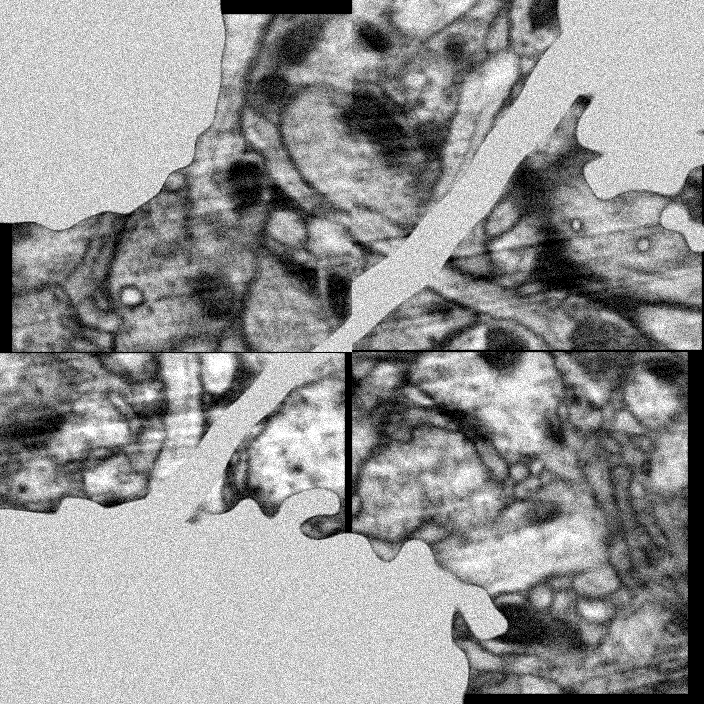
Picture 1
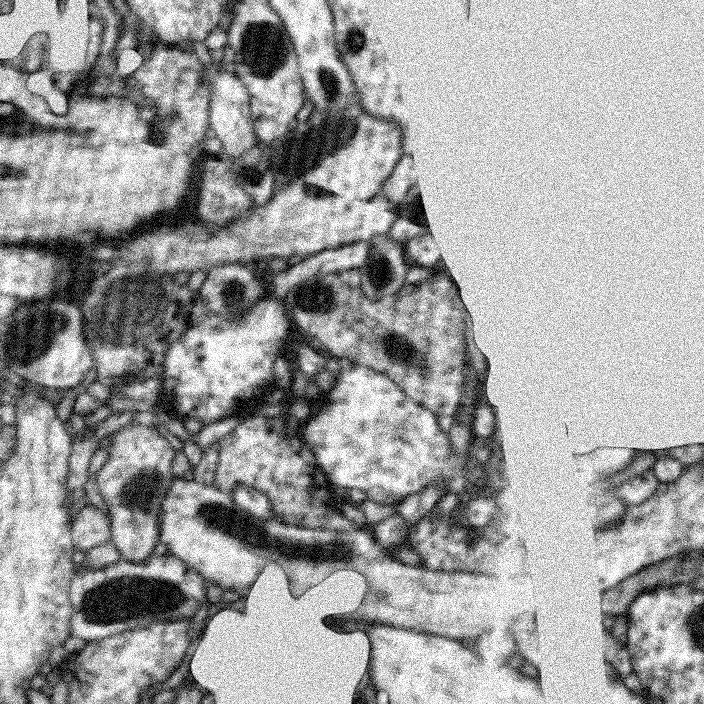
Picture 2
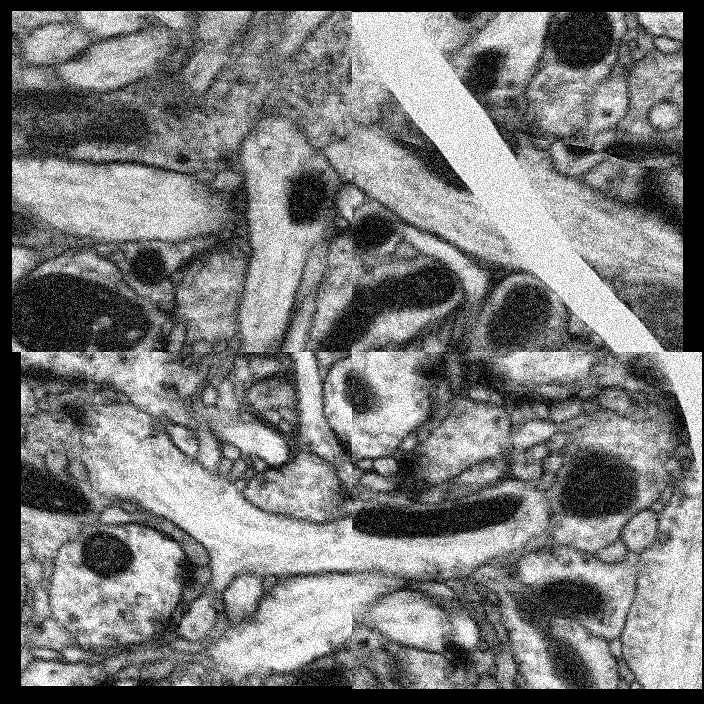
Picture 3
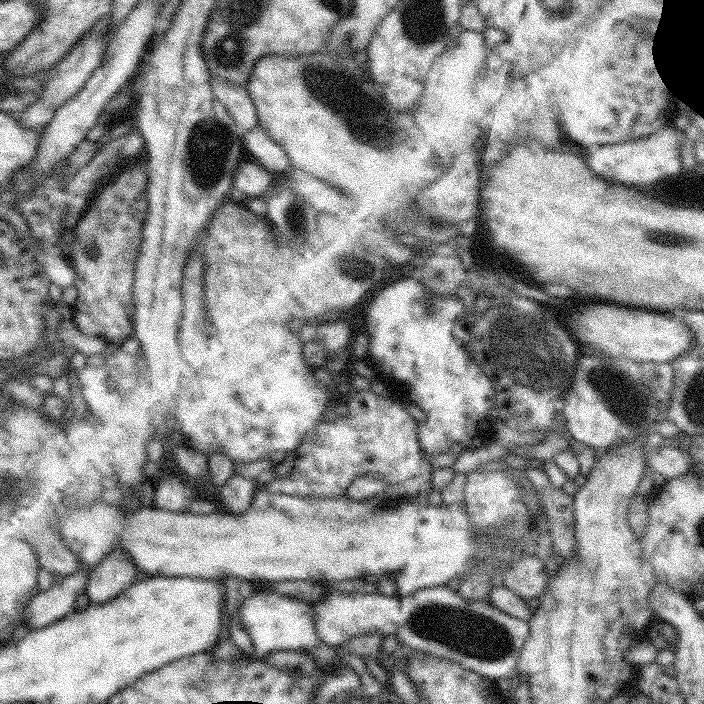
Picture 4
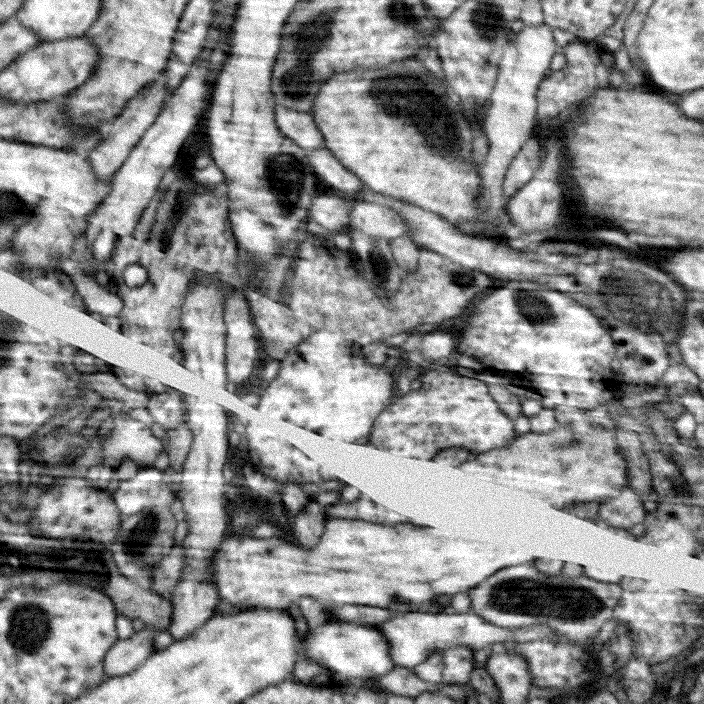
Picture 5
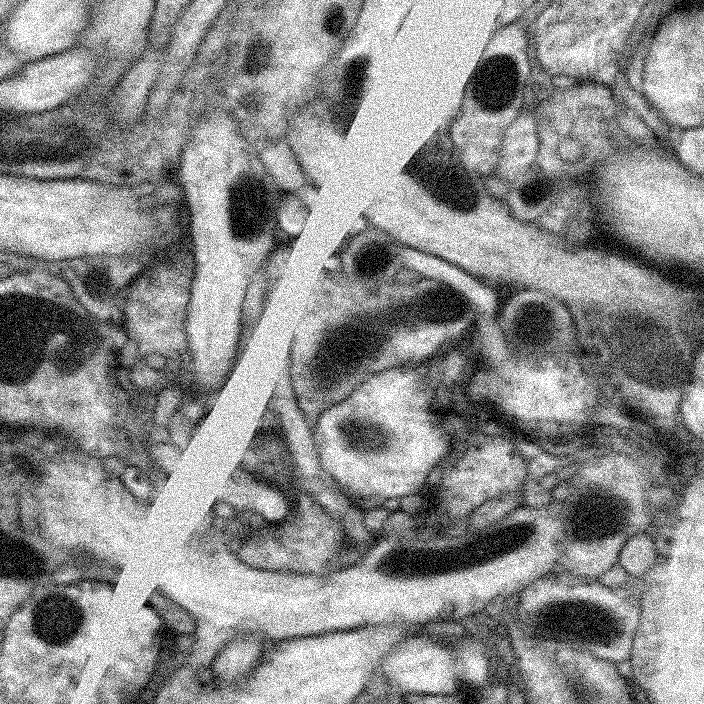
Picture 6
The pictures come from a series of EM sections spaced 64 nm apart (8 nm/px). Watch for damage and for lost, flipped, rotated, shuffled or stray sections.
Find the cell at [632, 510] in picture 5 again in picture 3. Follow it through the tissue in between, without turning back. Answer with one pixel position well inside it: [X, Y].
[639, 530]

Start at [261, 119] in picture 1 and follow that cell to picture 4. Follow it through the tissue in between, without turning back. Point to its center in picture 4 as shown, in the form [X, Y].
[233, 96]

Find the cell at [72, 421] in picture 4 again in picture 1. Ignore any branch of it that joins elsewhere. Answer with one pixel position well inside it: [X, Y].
[113, 477]

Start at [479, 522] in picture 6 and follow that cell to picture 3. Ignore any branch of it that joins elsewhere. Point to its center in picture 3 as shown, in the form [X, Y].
[524, 435]

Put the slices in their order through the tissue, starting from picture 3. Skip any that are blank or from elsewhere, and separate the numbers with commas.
3, 6, 2, 4, 5, 1

